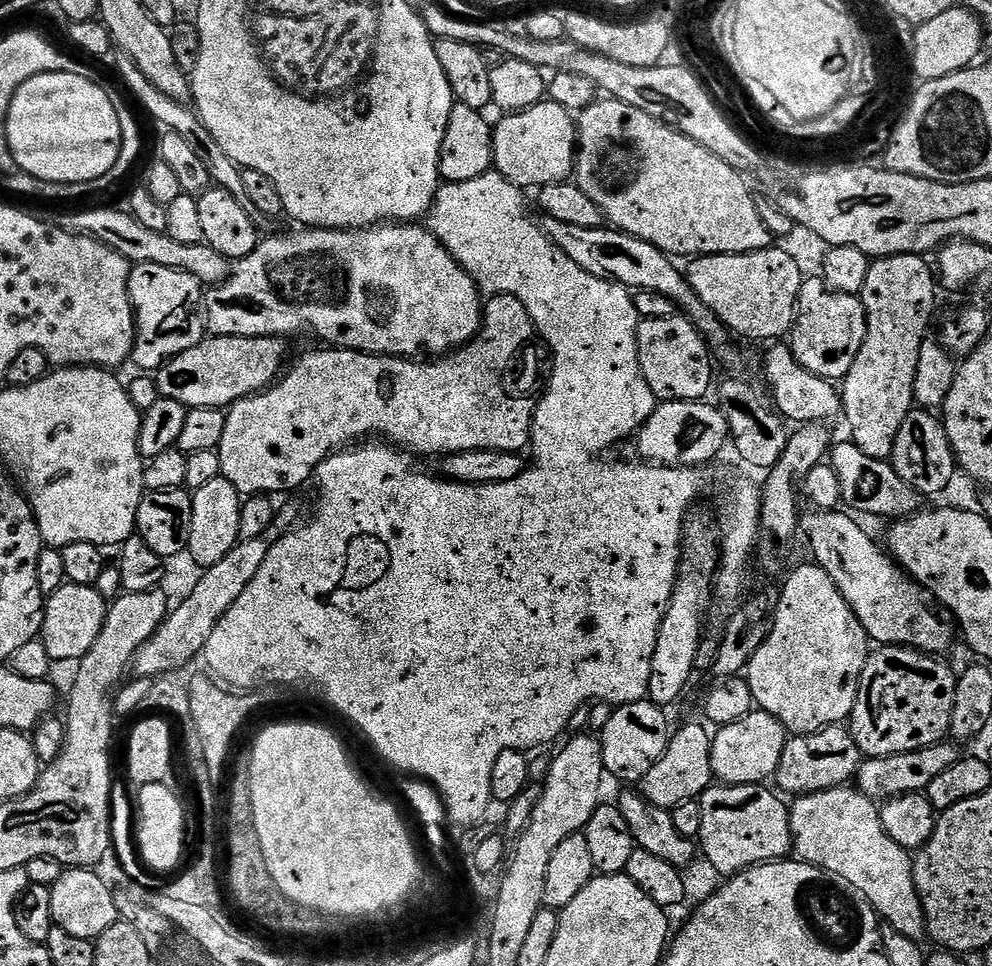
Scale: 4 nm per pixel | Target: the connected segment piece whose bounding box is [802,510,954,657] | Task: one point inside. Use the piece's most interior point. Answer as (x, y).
(896, 612)

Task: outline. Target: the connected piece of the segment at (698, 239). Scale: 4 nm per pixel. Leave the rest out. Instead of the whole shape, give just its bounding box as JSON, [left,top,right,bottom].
[574,98,774,258]

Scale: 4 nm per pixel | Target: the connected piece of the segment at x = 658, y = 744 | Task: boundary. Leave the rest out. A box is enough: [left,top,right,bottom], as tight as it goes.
[598,698,670,786]

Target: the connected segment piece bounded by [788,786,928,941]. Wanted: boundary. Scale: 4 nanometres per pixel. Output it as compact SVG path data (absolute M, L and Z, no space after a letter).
M852 786L831 788L825 792L812 792L808 796L795 797L791 801L788 817L792 846L799 859L824 869L829 877L842 878L849 889L852 887L854 891L861 892L864 895L861 897L875 910L877 917L887 927L898 930L898 934L906 934L906 938L918 941L925 939L928 927L920 895L914 886L913 857L909 849L898 846L898 842L894 842L894 838L886 834L877 801L866 798Z

